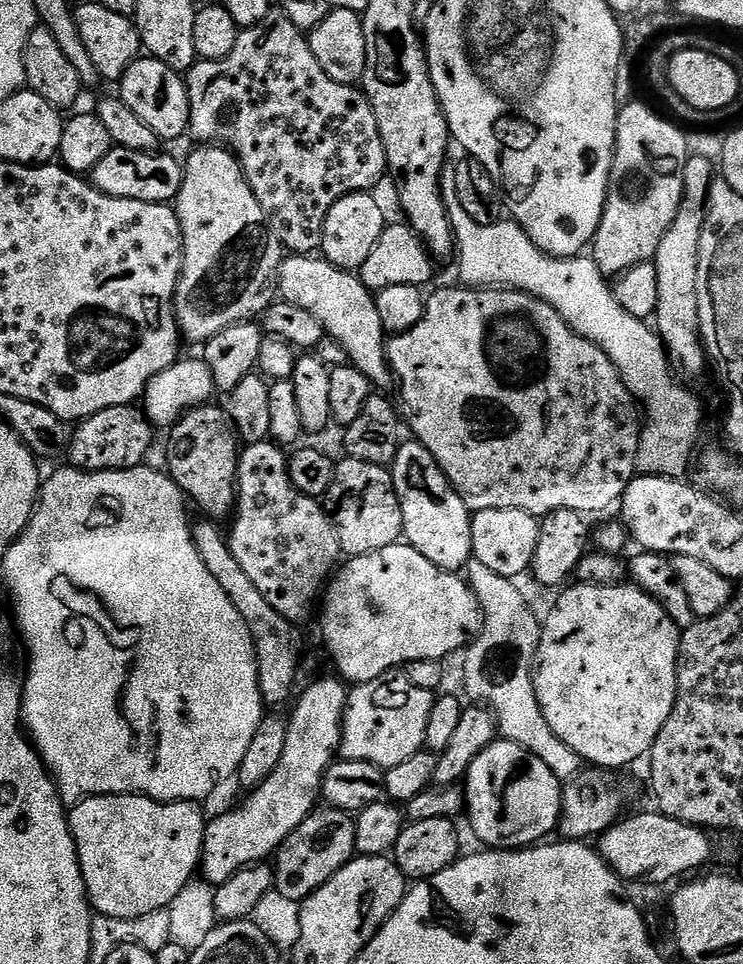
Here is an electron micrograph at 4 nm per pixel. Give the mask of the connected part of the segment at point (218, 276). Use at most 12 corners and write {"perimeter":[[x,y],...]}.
{"perimeter":[[227,148],[174,207],[174,311],[203,346],[273,303],[282,245]]}

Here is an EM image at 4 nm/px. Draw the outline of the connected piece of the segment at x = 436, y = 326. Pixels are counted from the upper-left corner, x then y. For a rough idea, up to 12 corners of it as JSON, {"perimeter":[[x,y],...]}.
{"perimeter":[[440,288],[387,341],[468,511],[637,475],[616,364],[544,300]]}

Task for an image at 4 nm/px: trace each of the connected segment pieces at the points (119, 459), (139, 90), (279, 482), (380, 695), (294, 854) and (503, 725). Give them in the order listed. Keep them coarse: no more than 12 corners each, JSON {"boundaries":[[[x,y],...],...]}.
{"boundaries":[[[110,406],[72,428],[66,460],[81,472],[145,463],[154,425]],[[138,58],[118,95],[161,141],[188,132],[185,77]],[[275,442],[249,444],[226,539],[297,626],[342,560]],[[400,670],[355,685],[339,759],[381,770],[424,748],[433,693]],[[317,807],[275,853],[275,890],[303,902],[357,855],[356,821]],[[471,559],[484,625],[469,701],[561,782],[582,761],[538,706],[541,617],[511,576]]]}

